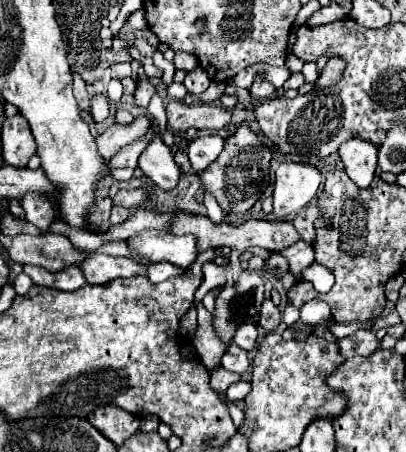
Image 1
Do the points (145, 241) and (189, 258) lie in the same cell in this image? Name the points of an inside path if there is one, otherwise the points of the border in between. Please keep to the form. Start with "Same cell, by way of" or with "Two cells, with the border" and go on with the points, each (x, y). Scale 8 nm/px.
Same cell, by way of (167, 247)

